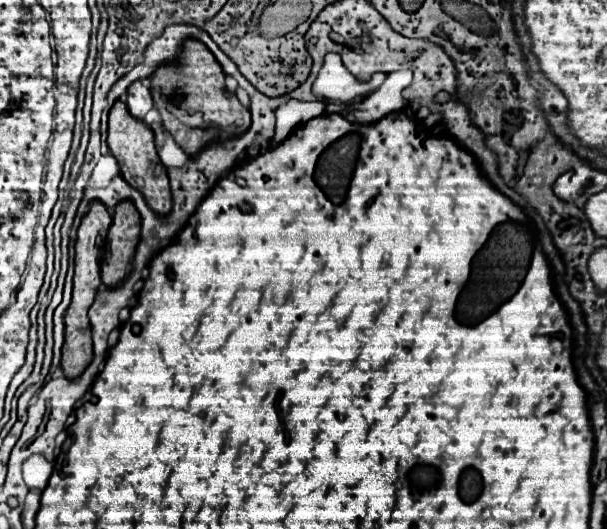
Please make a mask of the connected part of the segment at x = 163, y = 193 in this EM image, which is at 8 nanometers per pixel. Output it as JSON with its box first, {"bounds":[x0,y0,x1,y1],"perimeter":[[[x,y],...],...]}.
{"bounds":[107,100,171,214],"perimeter":[[[117,100],[109,112],[109,130],[107,130],[107,144],[111,148],[111,154],[119,162],[121,176],[137,188],[147,204],[157,212],[157,214],[167,214],[171,210],[171,190],[169,190],[169,176],[165,166],[161,164],[155,148],[155,134],[153,130],[139,118],[131,116],[123,100]]]}

